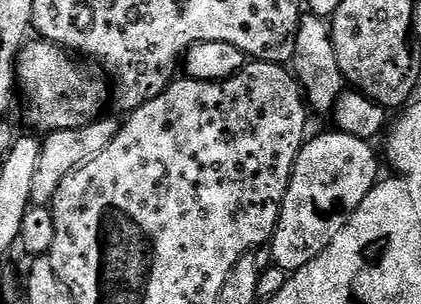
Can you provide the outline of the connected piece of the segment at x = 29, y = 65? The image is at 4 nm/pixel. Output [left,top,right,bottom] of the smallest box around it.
[18,39,112,134]

